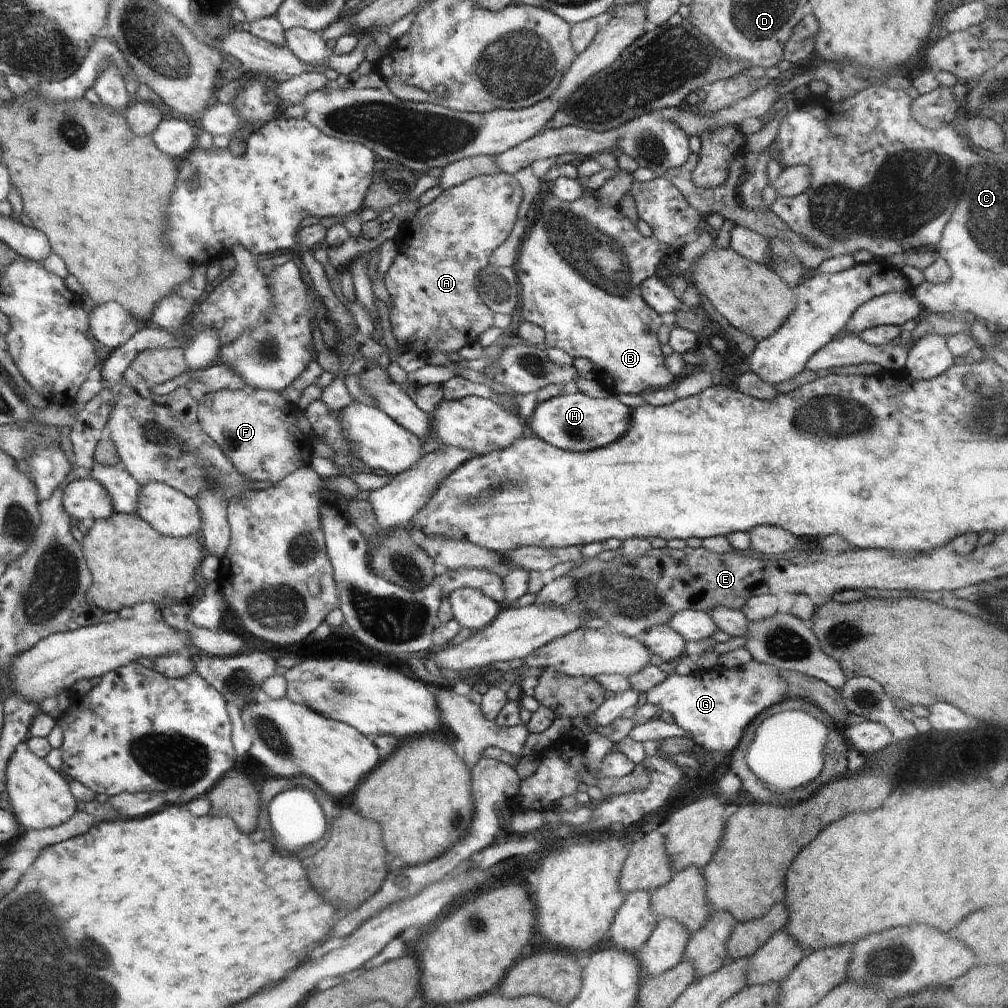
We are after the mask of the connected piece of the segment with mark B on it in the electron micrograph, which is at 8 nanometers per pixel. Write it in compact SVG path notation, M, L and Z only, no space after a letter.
M552 194L545 195L541 202L537 205L537 210L533 211L534 218L537 219L536 224L528 228L528 236L524 236L519 249L518 272L516 272L517 280L521 286L522 300L520 301L521 319L529 321L531 324L537 325L545 335L545 342L541 344L544 348L558 348L572 358L586 358L592 361L595 370L592 371L598 382L602 383L607 390L614 396L620 394L638 394L647 389L665 389L672 387L678 378L668 370L665 364L665 356L662 353L661 343L658 340L658 332L667 319L658 315L648 304L642 299L641 285L644 280L656 275L656 268L660 264L665 255L663 247L660 246L658 240L654 236L645 238L638 232L637 226L632 224L621 212L619 206L604 207L601 202L598 203L592 195L583 196L575 202L563 202Z

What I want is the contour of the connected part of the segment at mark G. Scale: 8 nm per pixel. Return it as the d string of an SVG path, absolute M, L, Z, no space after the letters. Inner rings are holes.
M754 661L738 669L716 665L712 669L698 669L695 675L672 674L648 692L641 695L644 702L670 714L674 722L690 732L696 745L710 752L730 752L740 741L746 724L762 710L786 698L787 683L778 668Z

